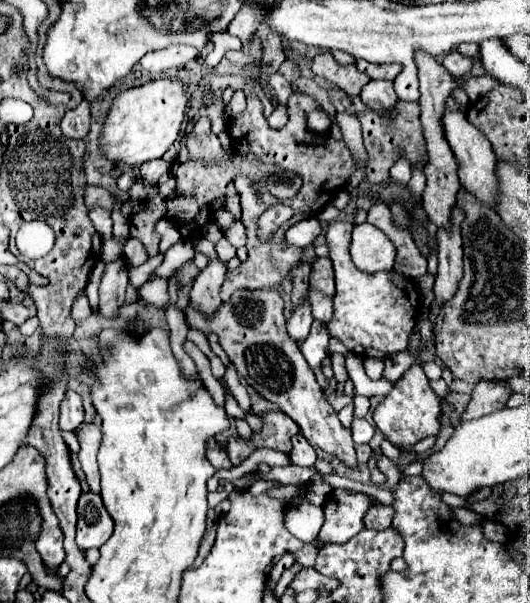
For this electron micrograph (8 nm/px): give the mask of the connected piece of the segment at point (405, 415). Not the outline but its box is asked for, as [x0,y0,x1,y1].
[373,363,441,449]

